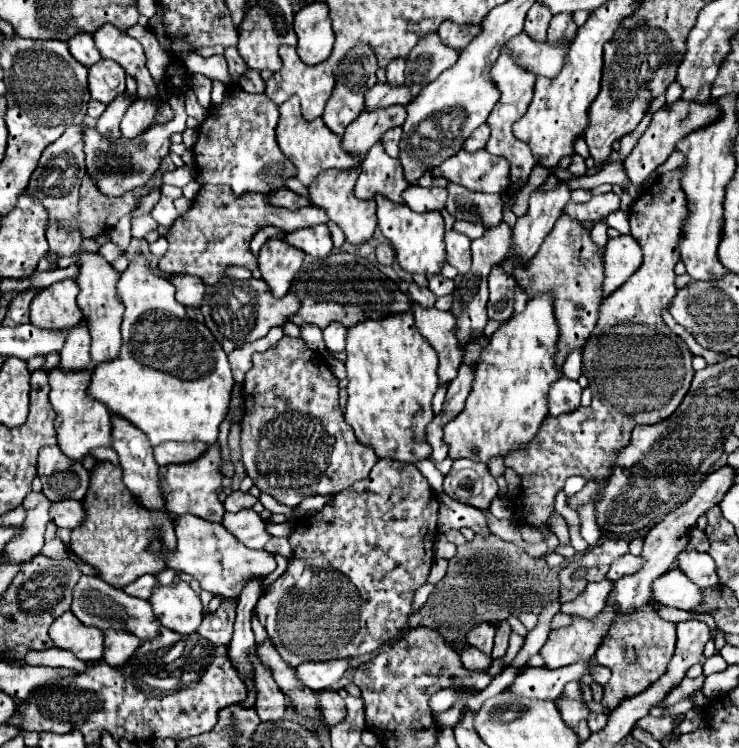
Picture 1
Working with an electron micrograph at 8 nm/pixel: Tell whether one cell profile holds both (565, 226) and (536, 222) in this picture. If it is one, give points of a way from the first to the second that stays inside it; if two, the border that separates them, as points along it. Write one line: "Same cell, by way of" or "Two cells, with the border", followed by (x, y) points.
Two cells, with the border (518, 265), (526, 264), (529, 260), (532, 260), (532, 257), (536, 255), (548, 233), (554, 228), (556, 221), (563, 214)

